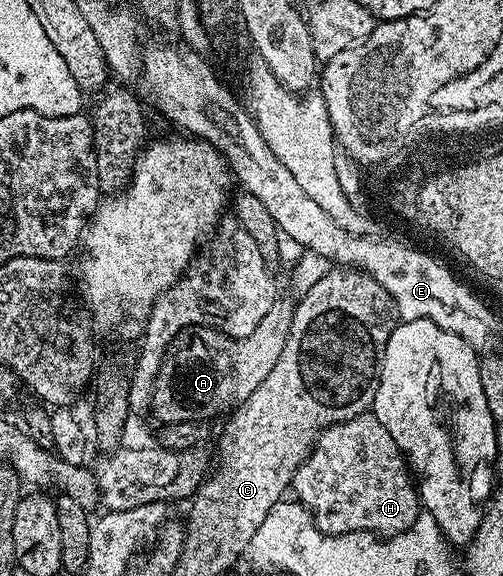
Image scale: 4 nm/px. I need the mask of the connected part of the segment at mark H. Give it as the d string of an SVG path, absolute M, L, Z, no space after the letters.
M372 411L355 415L355 419L347 419L321 432L309 457L297 469L291 489L297 492L294 493L296 500L308 509L321 533L336 535L368 531L387 538L397 533L406 533L417 522L419 493L410 466L401 449Z

